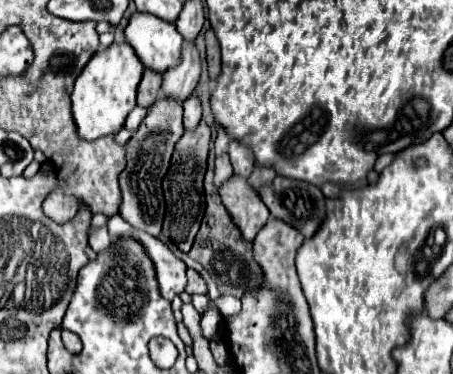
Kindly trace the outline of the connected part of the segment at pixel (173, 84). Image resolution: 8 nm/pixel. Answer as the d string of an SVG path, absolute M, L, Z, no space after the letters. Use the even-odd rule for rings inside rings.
M194 43L184 45L182 61L176 67L170 67L162 73L162 95L184 103L192 93L200 79L200 55Z

